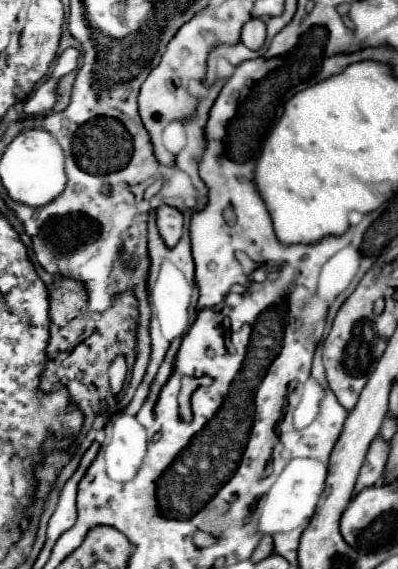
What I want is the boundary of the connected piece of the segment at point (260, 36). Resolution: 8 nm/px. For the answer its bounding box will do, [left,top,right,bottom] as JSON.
[240,17,266,49]

